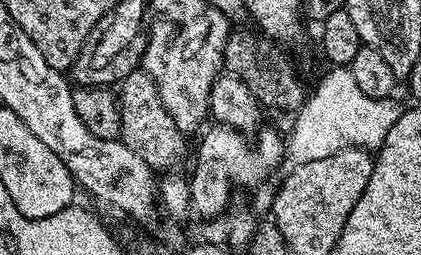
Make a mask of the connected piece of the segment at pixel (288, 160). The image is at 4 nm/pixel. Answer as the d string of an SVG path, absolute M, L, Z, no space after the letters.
M332 66L327 70L329 71L320 79L315 93L312 92L306 98L305 105L292 118L293 131L287 135L283 160L286 170L331 157L347 148L375 151L381 147L391 126L401 116L403 105L400 105L397 98L368 97L356 84L348 66Z

